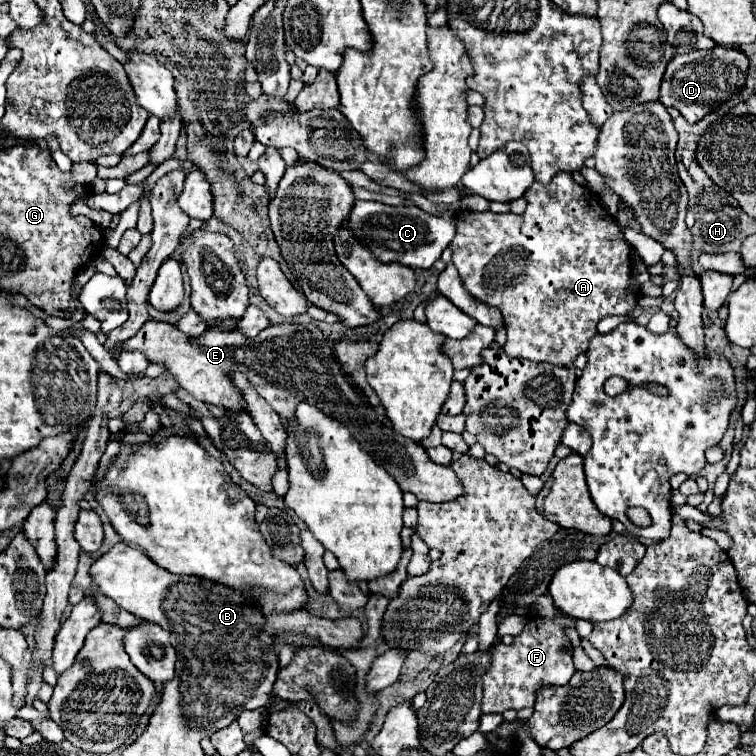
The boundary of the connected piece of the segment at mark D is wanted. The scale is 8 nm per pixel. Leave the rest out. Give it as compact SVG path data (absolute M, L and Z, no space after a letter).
M713 46L709 50L697 50L683 56L677 54L671 58L665 70L665 80L661 84L661 102L665 106L677 108L689 124L697 124L715 108L737 98L743 90L743 84L747 82L747 74L749 58L737 48Z

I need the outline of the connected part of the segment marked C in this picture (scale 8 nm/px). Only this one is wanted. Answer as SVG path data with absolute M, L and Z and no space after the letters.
M357 200L345 222L345 228L353 232L353 236L381 262L399 262L411 268L431 268L455 236L455 218L451 214L431 216L413 202L393 208L381 202Z

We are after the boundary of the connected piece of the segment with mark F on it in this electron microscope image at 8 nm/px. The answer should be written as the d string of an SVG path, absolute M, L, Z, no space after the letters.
M559 614L555 622L543 620L539 616L529 616L527 626L515 638L513 644L497 644L493 650L493 664L489 672L483 676L483 712L505 712L509 708L521 710L525 706L535 704L535 690L543 684L567 684L575 672L571 652L565 650L569 646L569 638L563 634L565 626L573 626L573 618Z

